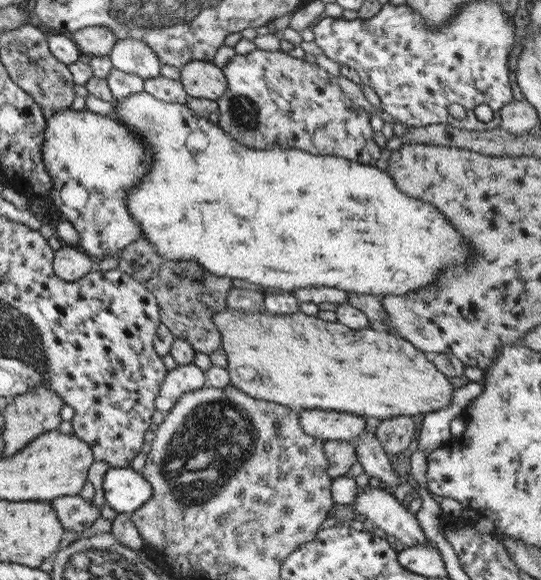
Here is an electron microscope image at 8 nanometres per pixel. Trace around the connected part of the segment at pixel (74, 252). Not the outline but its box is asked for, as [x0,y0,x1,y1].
[52,245,95,282]

